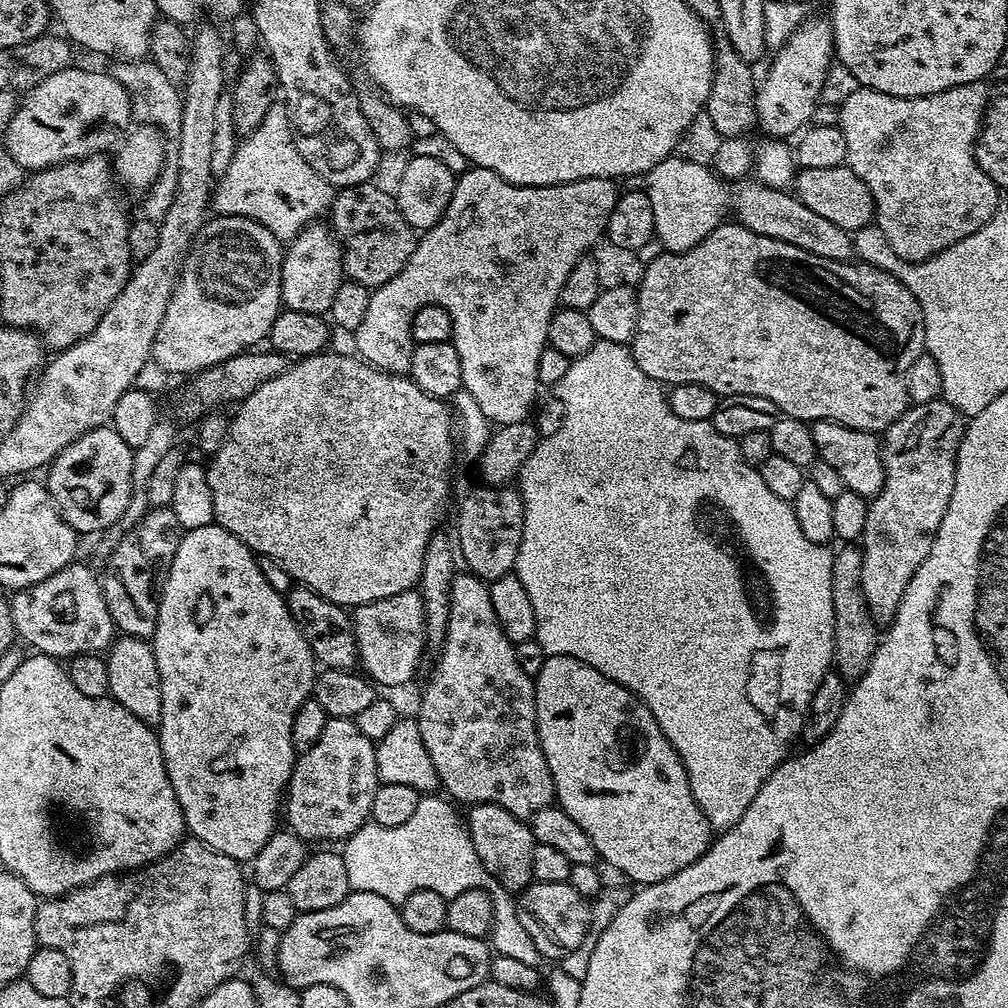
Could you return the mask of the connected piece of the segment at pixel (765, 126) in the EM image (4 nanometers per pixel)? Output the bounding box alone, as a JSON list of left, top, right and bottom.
[756,15,834,138]

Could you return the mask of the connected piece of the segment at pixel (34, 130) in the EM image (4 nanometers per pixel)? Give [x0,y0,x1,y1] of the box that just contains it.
[2,66,134,170]

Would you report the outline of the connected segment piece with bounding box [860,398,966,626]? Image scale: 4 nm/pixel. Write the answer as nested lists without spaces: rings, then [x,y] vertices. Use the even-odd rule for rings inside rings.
[[[941,398],[925,404],[912,404],[883,433],[884,485],[880,493],[871,497],[868,506],[866,530],[862,537],[860,576],[861,592],[877,625],[891,624],[896,611],[900,609],[902,594],[906,594],[906,586],[910,586],[910,578],[916,576],[918,566],[922,566],[922,562],[930,554],[930,546],[954,494],[956,455],[964,440],[965,427],[965,417],[954,406],[950,406],[950,402]]]

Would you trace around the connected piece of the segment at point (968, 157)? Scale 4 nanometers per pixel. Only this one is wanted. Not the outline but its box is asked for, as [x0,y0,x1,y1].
[839,80,1001,260]

